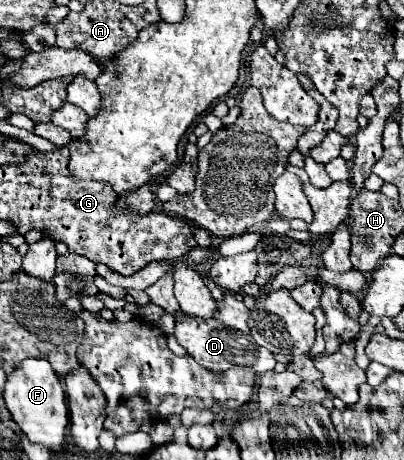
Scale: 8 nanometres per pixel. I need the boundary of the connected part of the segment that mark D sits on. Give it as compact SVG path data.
M180 317L176 321L174 337L188 351L188 355L192 355L202 367L206 367L218 375L234 365L254 367L258 373L266 373L276 367L276 359L268 349L256 345L256 341L252 341L252 337L248 333L236 333L236 331L228 329L226 325L220 325L220 321L216 321L216 319Z

